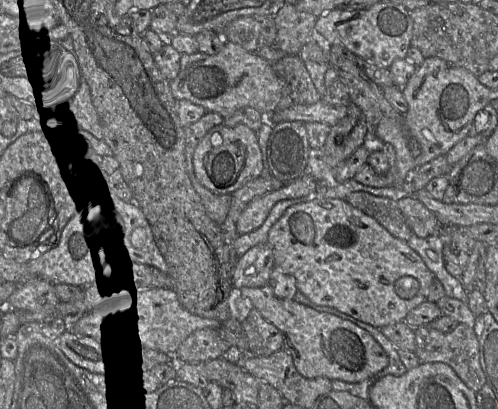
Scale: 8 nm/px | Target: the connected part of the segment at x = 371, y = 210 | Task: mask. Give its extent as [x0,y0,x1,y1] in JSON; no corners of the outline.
[346,191,412,241]

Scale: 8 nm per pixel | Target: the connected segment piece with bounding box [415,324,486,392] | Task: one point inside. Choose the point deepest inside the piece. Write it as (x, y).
(459, 349)

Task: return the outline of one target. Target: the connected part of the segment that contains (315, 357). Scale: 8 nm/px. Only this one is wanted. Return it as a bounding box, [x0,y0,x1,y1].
[236,286,389,383]

